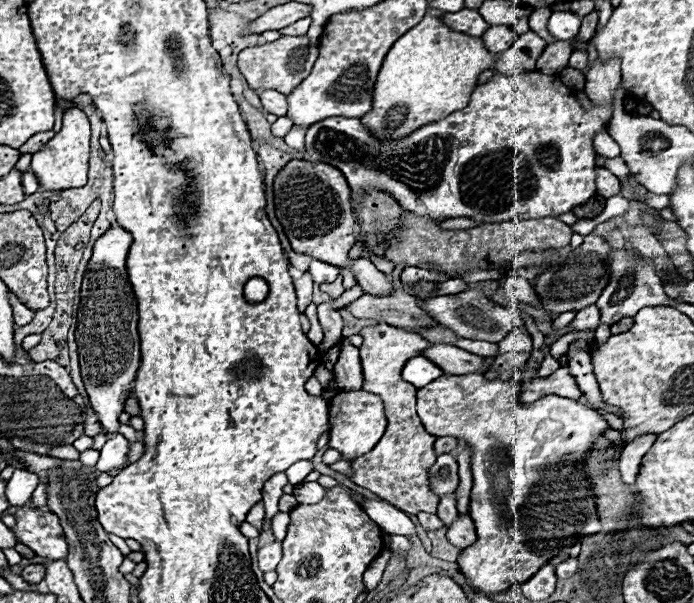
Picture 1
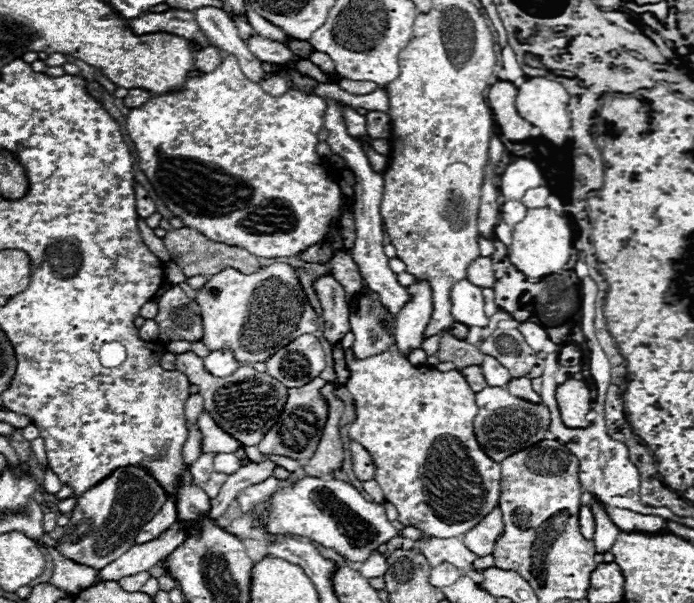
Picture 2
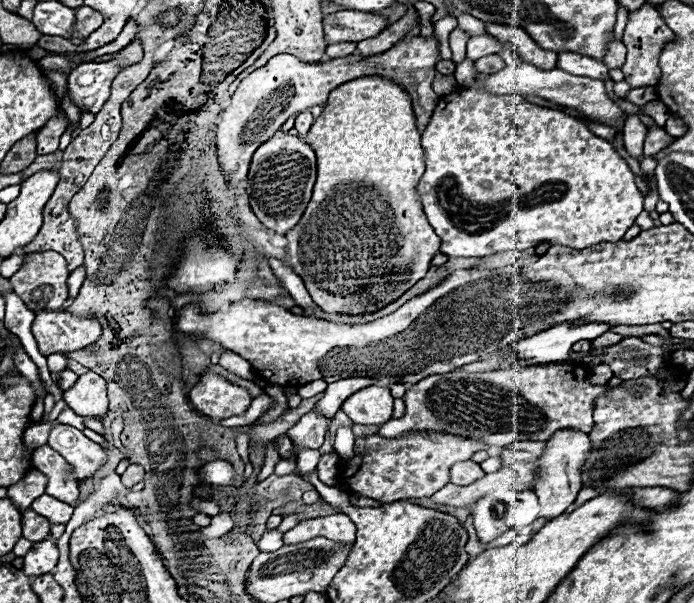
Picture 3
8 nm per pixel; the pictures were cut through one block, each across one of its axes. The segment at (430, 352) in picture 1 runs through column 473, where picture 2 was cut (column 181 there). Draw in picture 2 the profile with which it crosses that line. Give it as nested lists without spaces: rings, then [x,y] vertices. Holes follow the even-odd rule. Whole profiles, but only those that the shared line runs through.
[[[194,352],[176,354],[176,370],[182,372],[192,384],[200,386],[200,394],[204,398],[204,410],[214,418],[214,422],[246,446],[258,446],[264,434],[280,418],[288,398],[286,386],[250,366],[240,366],[228,378],[214,378],[212,374],[206,372],[202,358],[198,358]]]

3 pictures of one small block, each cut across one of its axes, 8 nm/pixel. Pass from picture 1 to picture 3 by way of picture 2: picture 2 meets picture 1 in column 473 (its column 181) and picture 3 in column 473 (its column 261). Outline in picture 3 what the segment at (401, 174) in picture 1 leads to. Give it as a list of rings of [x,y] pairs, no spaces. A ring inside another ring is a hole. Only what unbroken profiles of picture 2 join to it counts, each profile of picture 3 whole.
[[[482,88],[454,90],[452,94],[448,94],[444,100],[438,102],[426,130],[422,132],[422,146],[426,152],[426,172],[418,182],[418,192],[422,196],[422,204],[428,220],[442,240],[440,252],[452,258],[480,258],[480,256],[506,252],[506,250],[528,250],[542,242],[548,242],[550,246],[560,244],[560,246],[570,246],[578,250],[590,244],[616,242],[626,234],[626,230],[634,224],[638,214],[644,210],[644,196],[634,182],[634,174],[630,172],[626,160],[616,154],[616,150],[608,140],[594,136],[580,120],[566,116],[560,110],[550,110],[550,108],[532,104],[518,94],[498,96]]]

